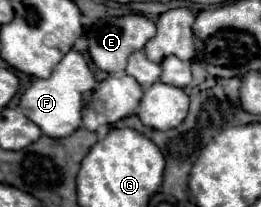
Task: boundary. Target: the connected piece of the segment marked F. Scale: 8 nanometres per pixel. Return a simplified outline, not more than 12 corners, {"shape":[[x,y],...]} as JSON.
{"shape":[[70,50],[36,80],[20,110],[42,134],[68,138],[82,126],[82,96],[96,78]]}

